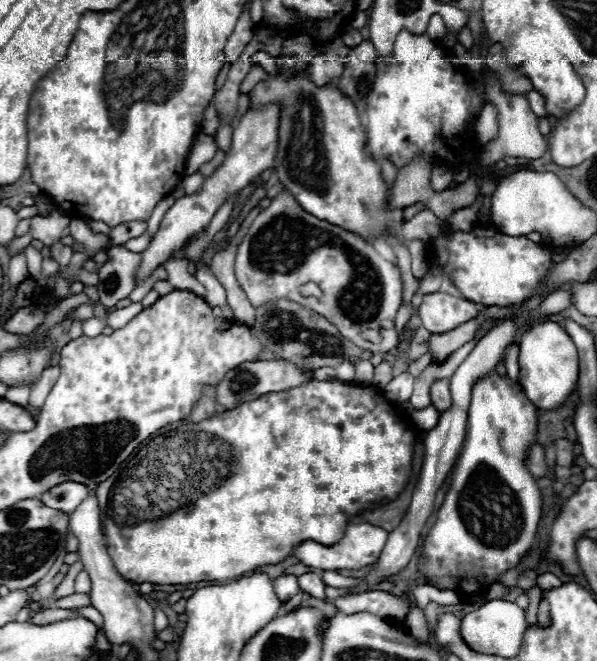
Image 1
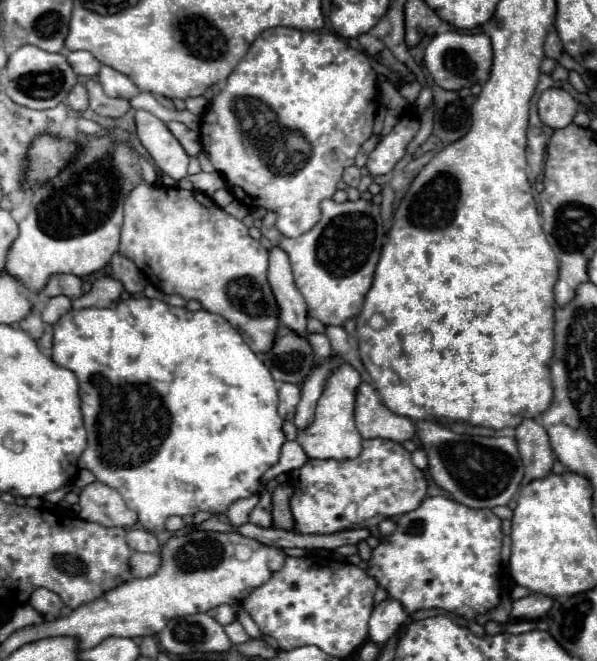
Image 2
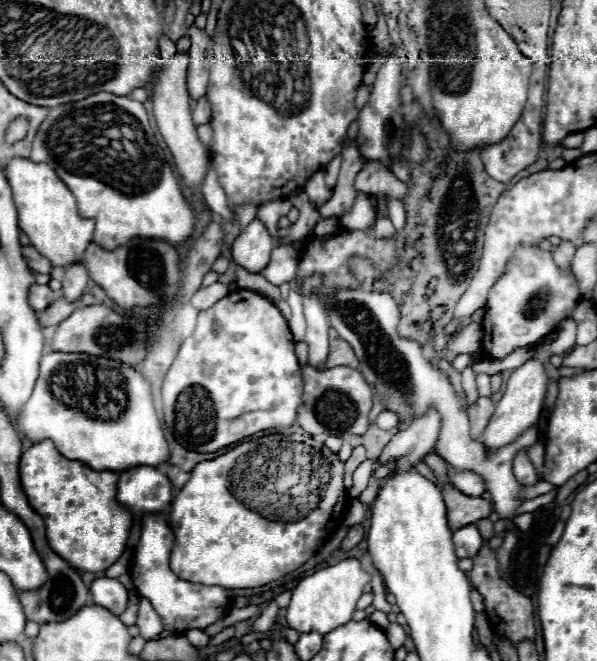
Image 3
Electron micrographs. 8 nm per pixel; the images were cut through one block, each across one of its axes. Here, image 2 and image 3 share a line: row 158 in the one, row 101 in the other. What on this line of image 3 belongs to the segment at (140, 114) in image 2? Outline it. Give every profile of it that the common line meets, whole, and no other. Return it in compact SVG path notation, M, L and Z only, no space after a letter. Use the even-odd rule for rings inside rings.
M174 56L170 62L166 62L164 70L158 70L154 74L152 102L154 102L154 116L156 116L158 130L174 156L176 170L182 176L184 186L198 198L210 160L208 160L208 148L198 140L198 132L192 122L190 94L186 88L186 66L188 66L188 56Z

